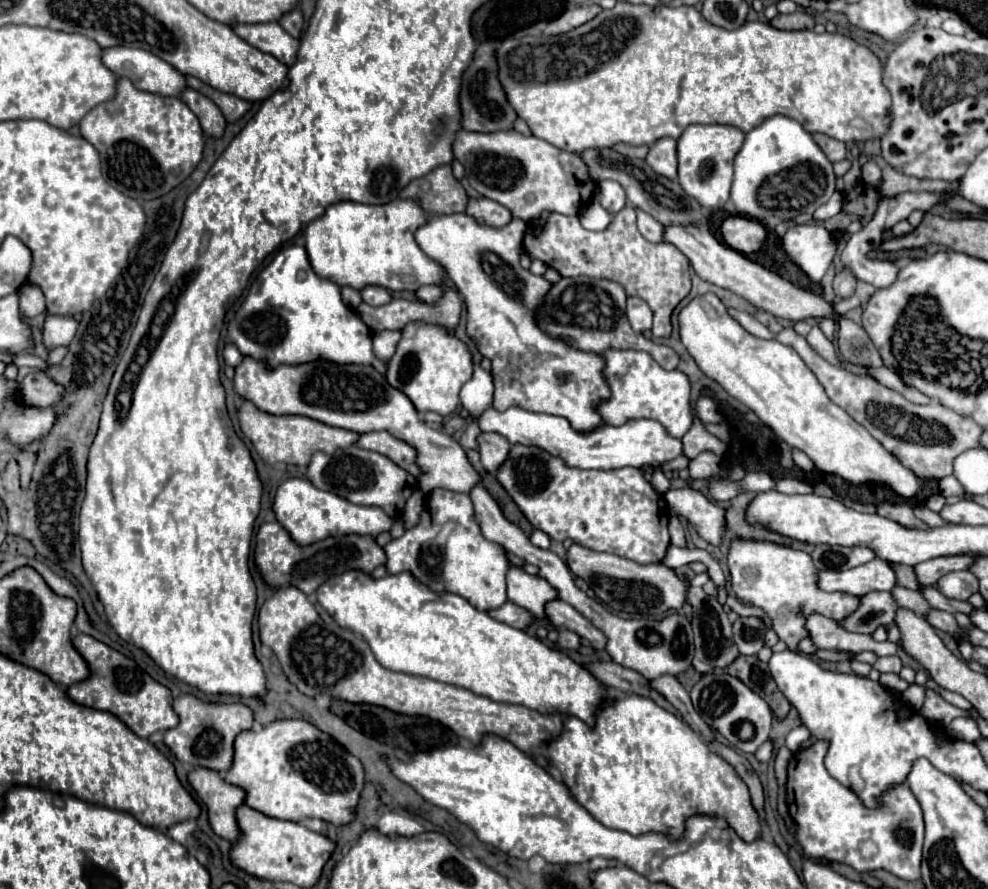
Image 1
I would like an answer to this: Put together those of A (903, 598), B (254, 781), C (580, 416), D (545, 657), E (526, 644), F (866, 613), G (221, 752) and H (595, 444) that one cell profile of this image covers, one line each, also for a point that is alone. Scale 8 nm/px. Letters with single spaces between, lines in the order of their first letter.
A
B
C
D E
F
G
H

